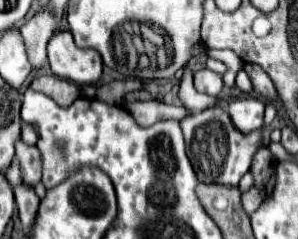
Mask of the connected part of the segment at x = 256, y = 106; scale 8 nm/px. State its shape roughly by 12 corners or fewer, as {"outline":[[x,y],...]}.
{"outline":[[240,98],[228,104],[232,124],[250,134],[262,128],[264,102]]}

